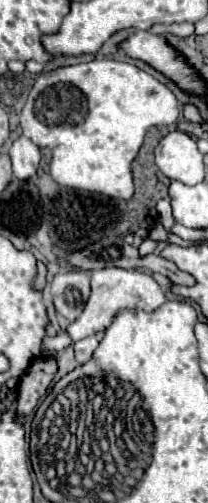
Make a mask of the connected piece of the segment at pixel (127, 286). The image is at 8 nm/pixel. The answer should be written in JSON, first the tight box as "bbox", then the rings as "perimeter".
{"bbox":[67,268,165,342],"perimeter":[[[103,268],[91,272],[91,296],[85,304],[83,314],[67,326],[67,334],[77,342],[87,336],[93,336],[97,332],[105,332],[109,324],[113,322],[115,314],[121,310],[131,310],[131,308],[141,308],[147,312],[157,310],[165,302],[165,292],[163,288],[149,276],[139,270],[123,270],[123,268]]]}

